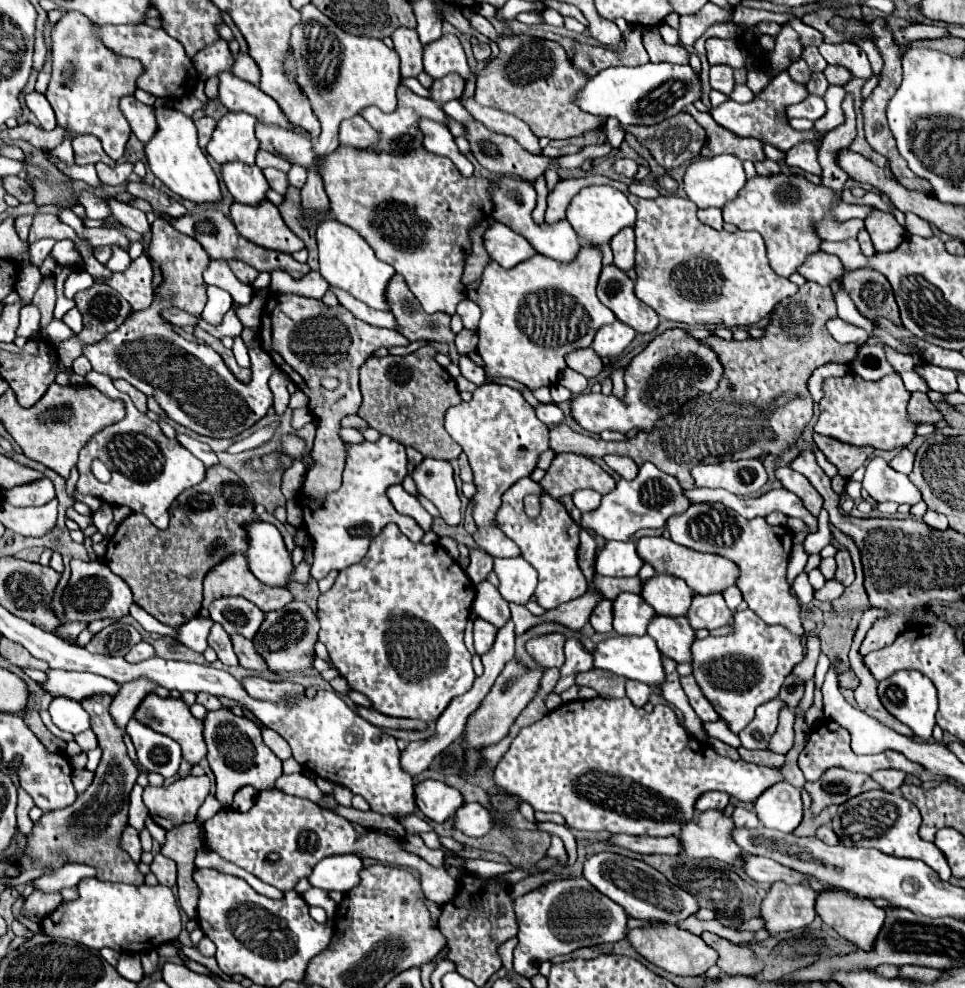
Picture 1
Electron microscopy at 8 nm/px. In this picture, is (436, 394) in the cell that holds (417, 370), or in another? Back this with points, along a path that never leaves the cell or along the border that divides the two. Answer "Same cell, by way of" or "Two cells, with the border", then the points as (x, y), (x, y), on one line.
Same cell, by way of (427, 381)

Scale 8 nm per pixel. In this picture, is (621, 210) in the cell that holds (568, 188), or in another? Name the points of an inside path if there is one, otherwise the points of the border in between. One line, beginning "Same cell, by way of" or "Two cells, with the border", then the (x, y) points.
Two cells, with the border (566, 219), (566, 213), (571, 205), (571, 200), (584, 187), (595, 185), (614, 186), (628, 195)

